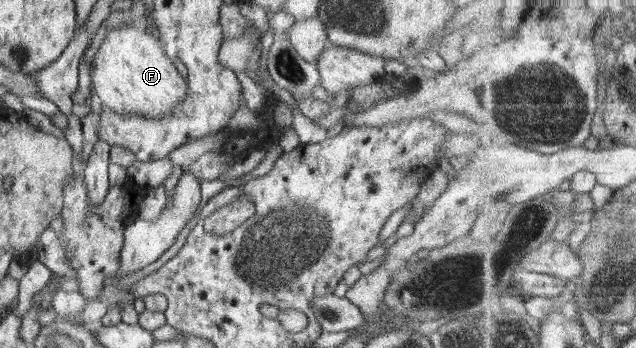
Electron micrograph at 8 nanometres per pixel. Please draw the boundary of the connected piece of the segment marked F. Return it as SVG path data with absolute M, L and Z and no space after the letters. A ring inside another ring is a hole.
M121 24L113 30L106 32L104 42L94 56L90 66L94 68L92 87L95 89L103 105L115 113L122 115L142 115L147 119L161 119L174 112L180 105L180 101L188 95L190 91L188 81L177 71L171 61L171 57L166 54L164 47L157 35L145 26L135 24Z

